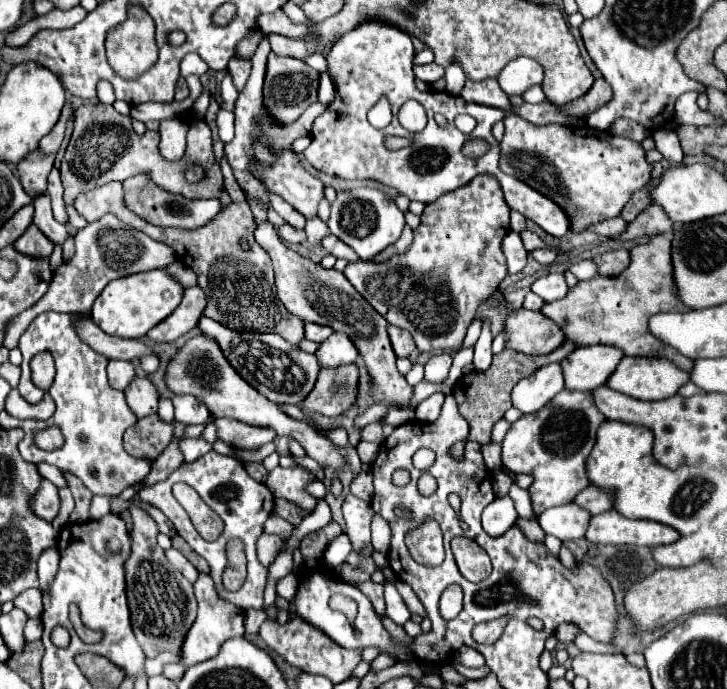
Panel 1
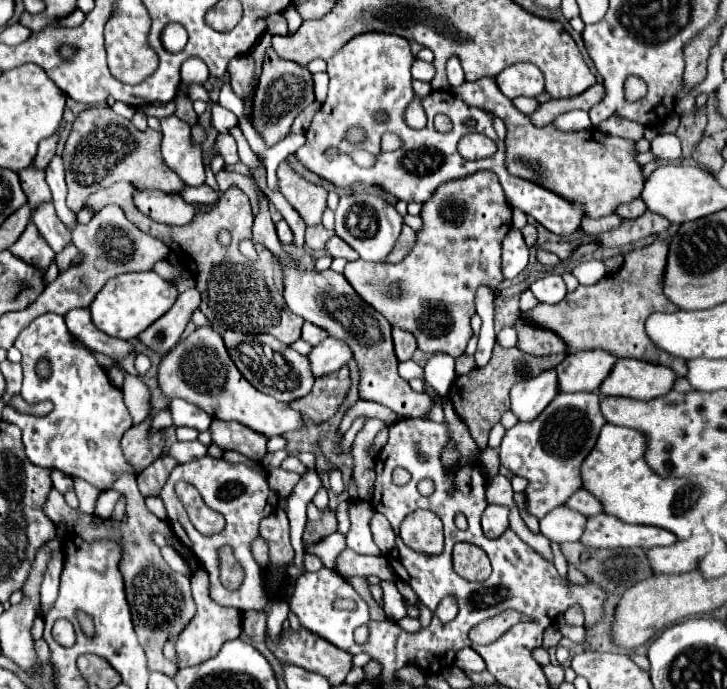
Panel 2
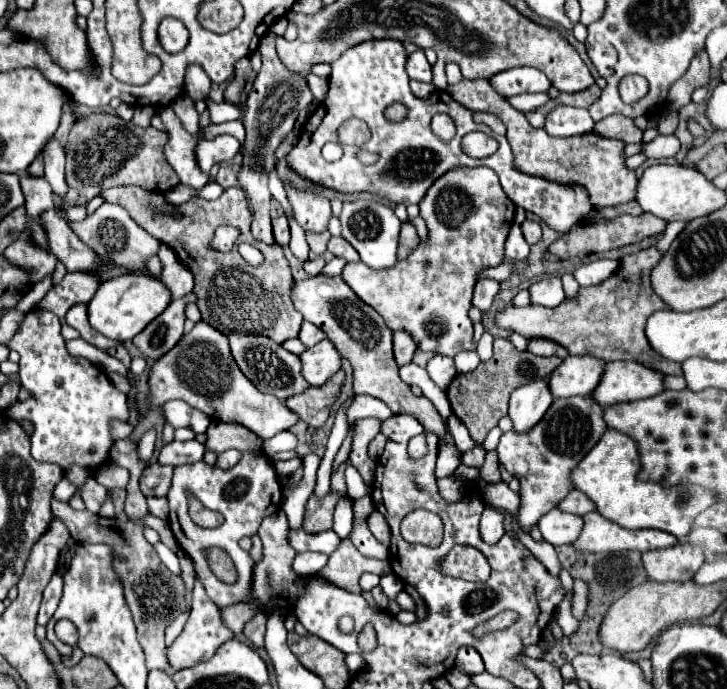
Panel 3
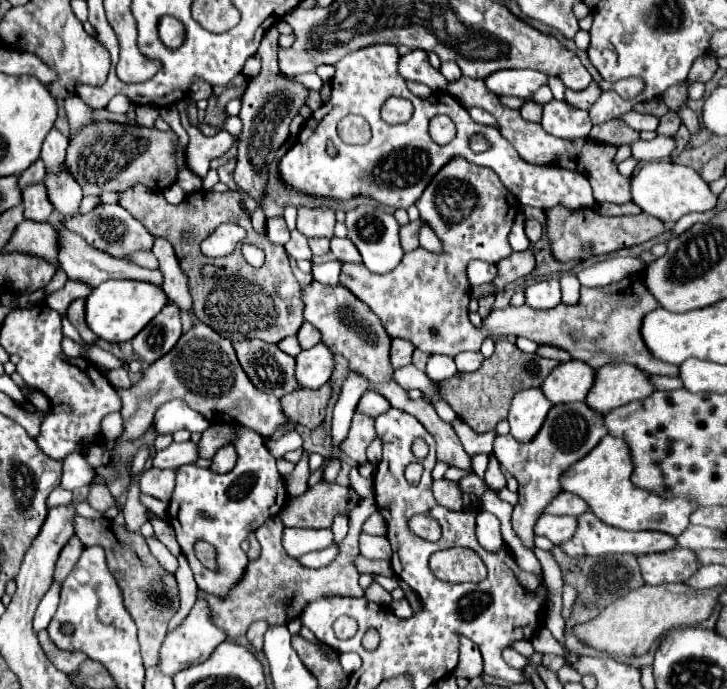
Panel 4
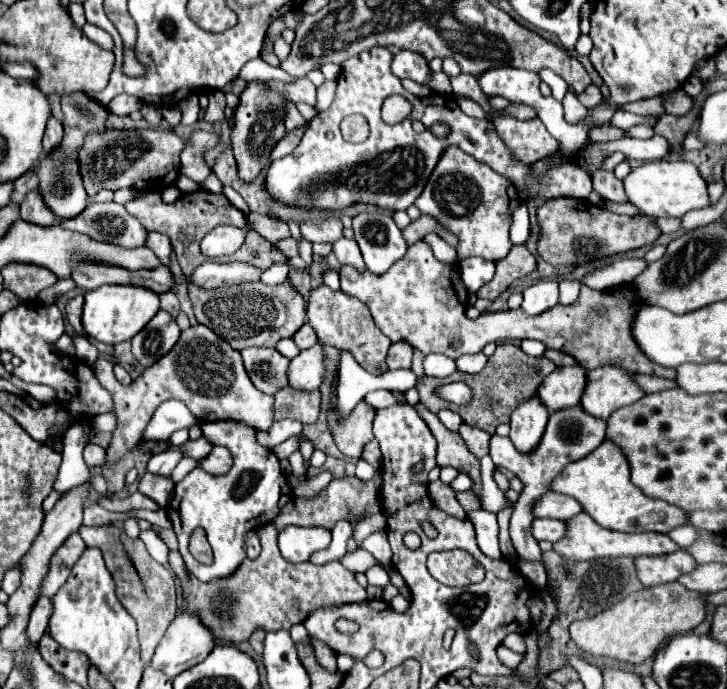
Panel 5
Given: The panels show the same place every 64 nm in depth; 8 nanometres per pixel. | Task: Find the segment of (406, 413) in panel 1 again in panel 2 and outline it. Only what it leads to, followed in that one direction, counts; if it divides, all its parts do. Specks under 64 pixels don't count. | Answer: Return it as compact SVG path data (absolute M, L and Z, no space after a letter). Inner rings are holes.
M358 398L344 414L344 420L340 424L340 434L345 434L346 430L352 426L352 422L360 416L370 416L370 418L378 418L386 424L394 424L400 416L394 414L390 408L378 404L378 402L372 402L372 400L364 400L364 398Z

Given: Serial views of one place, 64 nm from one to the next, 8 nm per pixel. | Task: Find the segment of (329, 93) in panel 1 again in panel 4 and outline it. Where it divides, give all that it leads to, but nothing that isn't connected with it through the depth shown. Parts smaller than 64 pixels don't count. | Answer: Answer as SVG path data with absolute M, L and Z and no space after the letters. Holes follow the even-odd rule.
M316 72L300 74L293 77L288 77L292 81L302 83L305 87L314 89L319 92L323 86L322 79L317 75Z

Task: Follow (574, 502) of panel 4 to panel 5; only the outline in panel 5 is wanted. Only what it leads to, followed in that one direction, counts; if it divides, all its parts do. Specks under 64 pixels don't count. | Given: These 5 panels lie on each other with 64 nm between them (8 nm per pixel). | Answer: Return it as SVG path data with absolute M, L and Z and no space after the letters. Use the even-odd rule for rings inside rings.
M546 492L534 506L532 514L536 518L554 518L554 520L570 520L580 512L580 504L572 500L570 496L556 494L556 492Z

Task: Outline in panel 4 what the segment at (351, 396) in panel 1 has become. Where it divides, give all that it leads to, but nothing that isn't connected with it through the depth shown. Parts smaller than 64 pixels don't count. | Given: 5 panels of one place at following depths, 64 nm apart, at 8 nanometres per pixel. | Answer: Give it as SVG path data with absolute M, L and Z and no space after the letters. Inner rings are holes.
M324 384L318 390L298 388L280 398L282 412L288 420L304 424L308 428L316 428L326 414L326 404L330 398L330 384Z

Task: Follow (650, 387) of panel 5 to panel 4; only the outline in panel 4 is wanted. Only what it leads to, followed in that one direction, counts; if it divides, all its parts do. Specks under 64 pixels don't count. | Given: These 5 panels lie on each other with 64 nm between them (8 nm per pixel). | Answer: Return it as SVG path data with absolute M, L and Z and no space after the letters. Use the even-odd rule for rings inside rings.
M650 376L650 382L654 384L656 390L676 390L676 388L682 388L682 382L678 378L668 378L668 376Z

